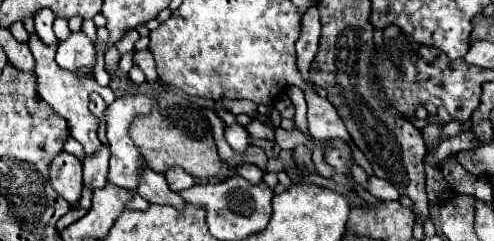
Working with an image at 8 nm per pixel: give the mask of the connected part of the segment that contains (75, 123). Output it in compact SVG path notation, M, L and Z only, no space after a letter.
M35 35L29 37L29 47L31 47L31 53L35 57L35 73L37 73L37 91L39 91L39 97L59 115L67 121L67 127L69 127L69 133L71 137L75 137L83 149L85 149L85 155L93 155L95 151L99 151L103 147L103 143L99 141L97 137L97 125L99 125L99 119L89 111L89 93L97 92L105 99L106 105L110 105L115 100L114 92L110 87L102 87L95 83L93 77L87 77L85 81L75 81L75 75L71 71L63 71L59 69L59 65L55 63L55 51L57 51L57 45L43 45L39 43L39 39Z

